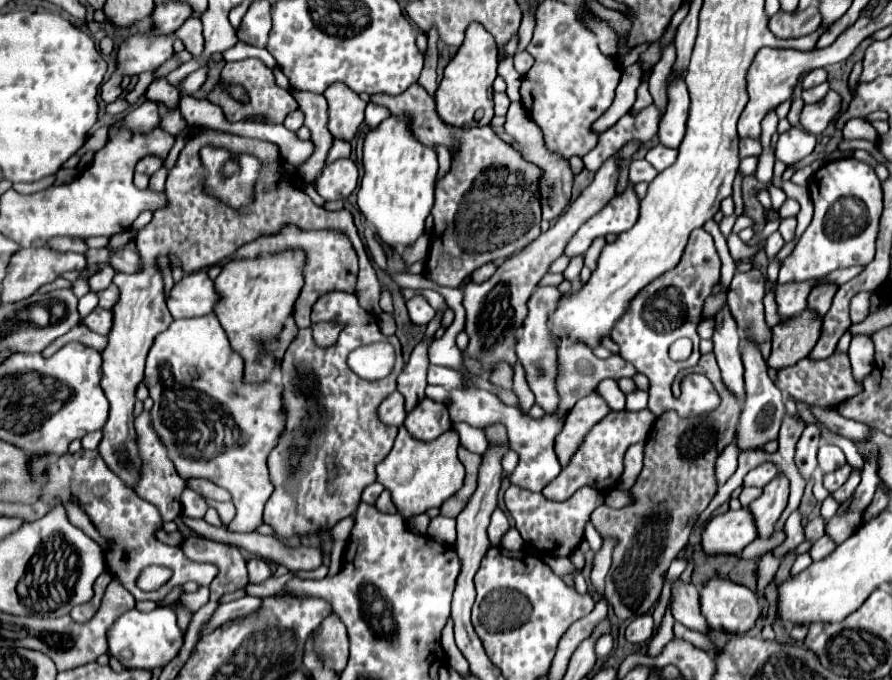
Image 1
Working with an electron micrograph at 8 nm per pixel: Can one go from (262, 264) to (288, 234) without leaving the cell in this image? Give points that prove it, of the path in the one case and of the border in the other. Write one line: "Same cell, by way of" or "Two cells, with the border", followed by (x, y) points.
Two cells, with the border (238, 256), (240, 258), (253, 258), (266, 252), (303, 248), (307, 256), (305, 270), (303, 271), (304, 285), (295, 303), (294, 312)

